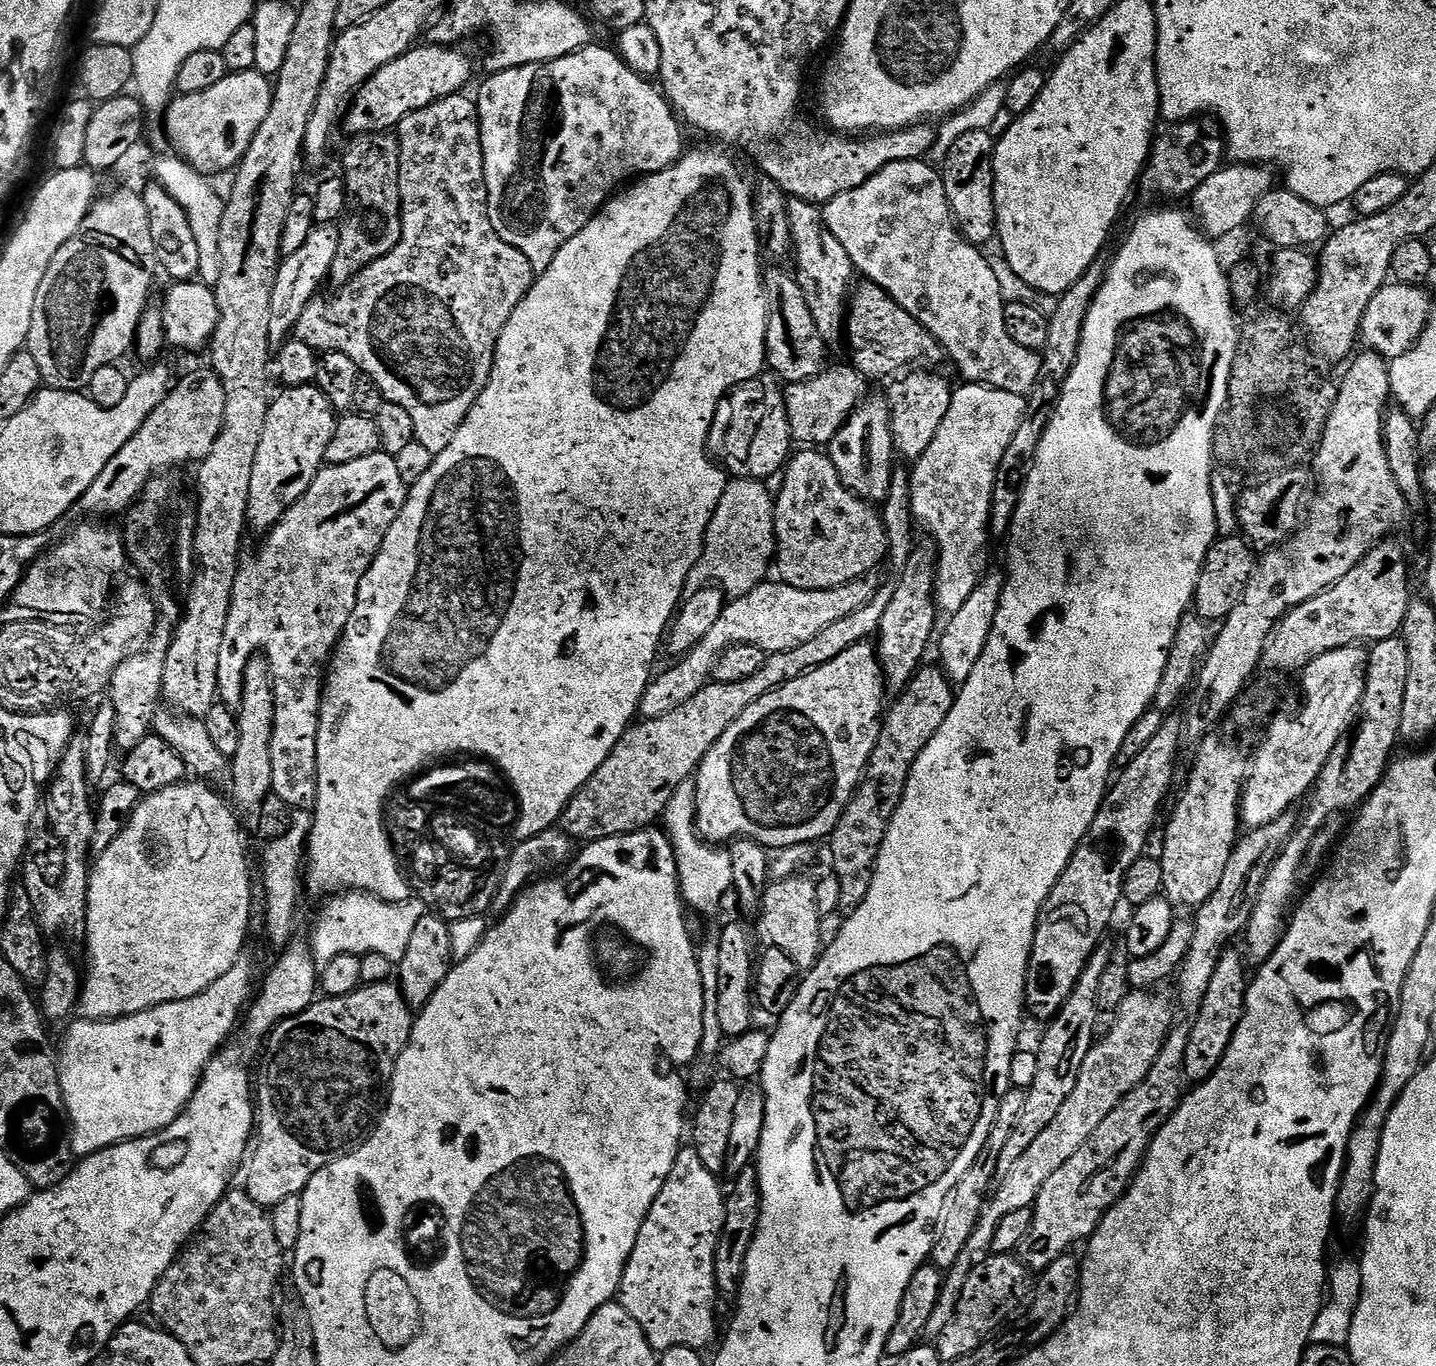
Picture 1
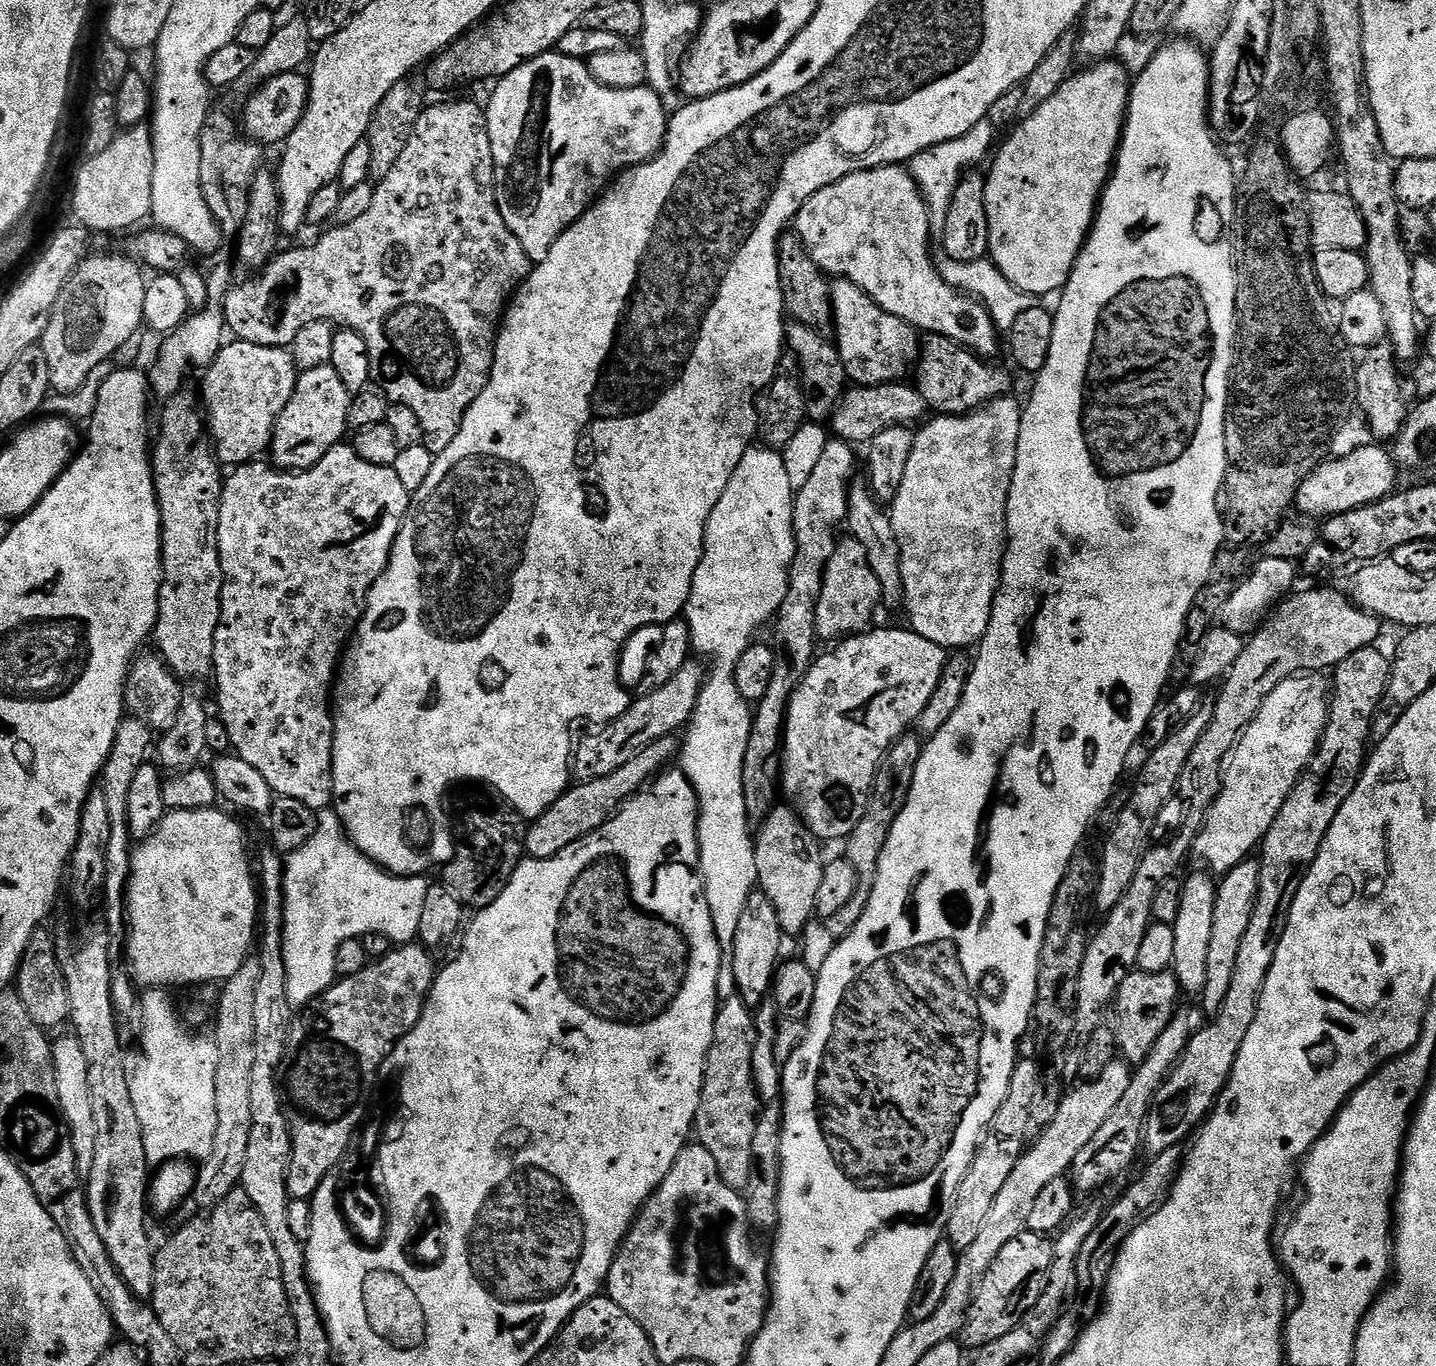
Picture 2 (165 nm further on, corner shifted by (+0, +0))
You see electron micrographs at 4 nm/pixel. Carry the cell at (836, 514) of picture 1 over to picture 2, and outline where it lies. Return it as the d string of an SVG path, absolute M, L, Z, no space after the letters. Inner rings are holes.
M841 543L838 550L832 553L817 594L816 635L821 641L840 642L849 636L869 631L876 603L879 605L882 600L880 583L870 570L870 562L866 562L866 554L859 546L848 544Z

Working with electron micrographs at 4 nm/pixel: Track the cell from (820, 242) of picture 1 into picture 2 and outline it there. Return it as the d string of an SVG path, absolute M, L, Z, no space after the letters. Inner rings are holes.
M833 279L830 291L834 343L842 358L845 377L861 388L877 388L880 384L903 381L922 351L917 329L910 327L902 318L882 310L882 306L875 304L863 290L854 286L854 282Z

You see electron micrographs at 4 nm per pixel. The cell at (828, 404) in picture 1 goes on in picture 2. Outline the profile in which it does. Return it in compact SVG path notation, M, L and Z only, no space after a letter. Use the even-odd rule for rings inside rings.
M908 382L880 384L877 388L852 386L845 391L844 399L832 413L831 435L853 446L866 446L874 438L874 434L882 434L882 430L887 428L915 425L915 420L923 421L924 412L928 411L928 403L922 398L922 394Z

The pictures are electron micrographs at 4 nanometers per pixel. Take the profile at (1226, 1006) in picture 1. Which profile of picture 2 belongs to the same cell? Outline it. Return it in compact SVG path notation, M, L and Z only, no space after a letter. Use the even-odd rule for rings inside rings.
M1256 858L1243 860L1234 870L1223 873L1216 889L1214 902L1214 935L1210 938L1210 958L1206 962L1206 986L1202 993L1204 1008L1208 1014L1215 1014L1226 999L1226 990L1230 990L1230 978L1234 974L1234 962L1238 959L1238 949L1242 946L1242 937L1246 935L1246 926L1254 914L1254 906L1260 889L1260 861Z

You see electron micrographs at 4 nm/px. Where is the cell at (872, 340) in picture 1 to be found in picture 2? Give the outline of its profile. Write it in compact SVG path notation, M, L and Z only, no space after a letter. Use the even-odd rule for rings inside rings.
M929 335L914 365L914 387L922 394L933 413L941 416L964 416L1007 393L1008 376L1000 368L991 368L987 359L961 348L950 338Z

